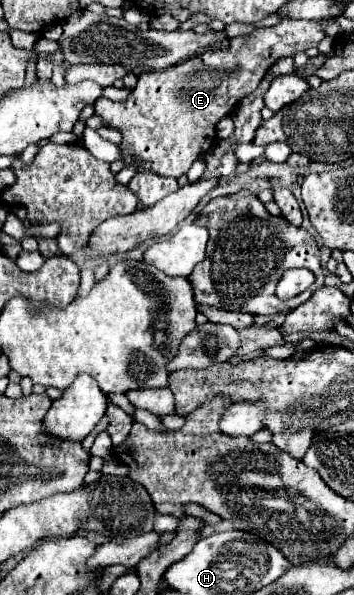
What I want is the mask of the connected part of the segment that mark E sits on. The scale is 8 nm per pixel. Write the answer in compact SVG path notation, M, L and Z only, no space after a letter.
M283 19L275 27L235 37L225 49L207 49L163 71L145 71L139 75L135 91L131 91L125 101L99 99L95 103L95 115L101 117L105 127L121 131L123 141L119 149L125 167L133 167L137 173L151 171L163 177L181 177L199 155L215 145L215 125L231 115L235 105L257 89L267 69L283 57L293 57L299 51L317 47L325 35L325 23L333 23L333 19Z

